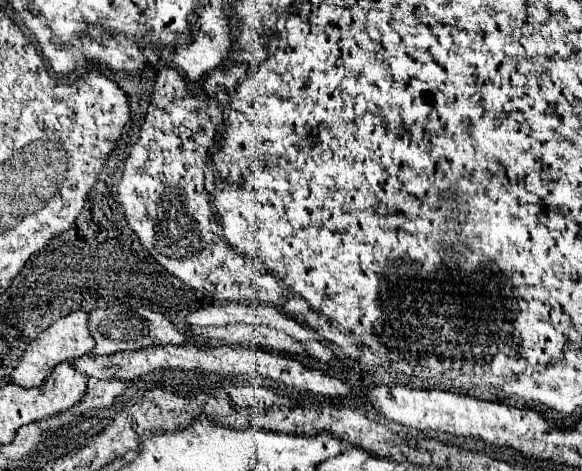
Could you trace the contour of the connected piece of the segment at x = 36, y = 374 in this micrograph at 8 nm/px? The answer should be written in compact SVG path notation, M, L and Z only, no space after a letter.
M77 310L77 312L71 312L63 318L59 318L57 322L53 322L37 340L33 340L21 360L19 360L19 366L13 370L11 374L11 382L19 384L19 386L41 386L41 382L53 372L53 368L63 362L63 360L73 360L73 358L79 358L79 356L85 356L93 350L95 342L89 334L89 312L85 310Z

